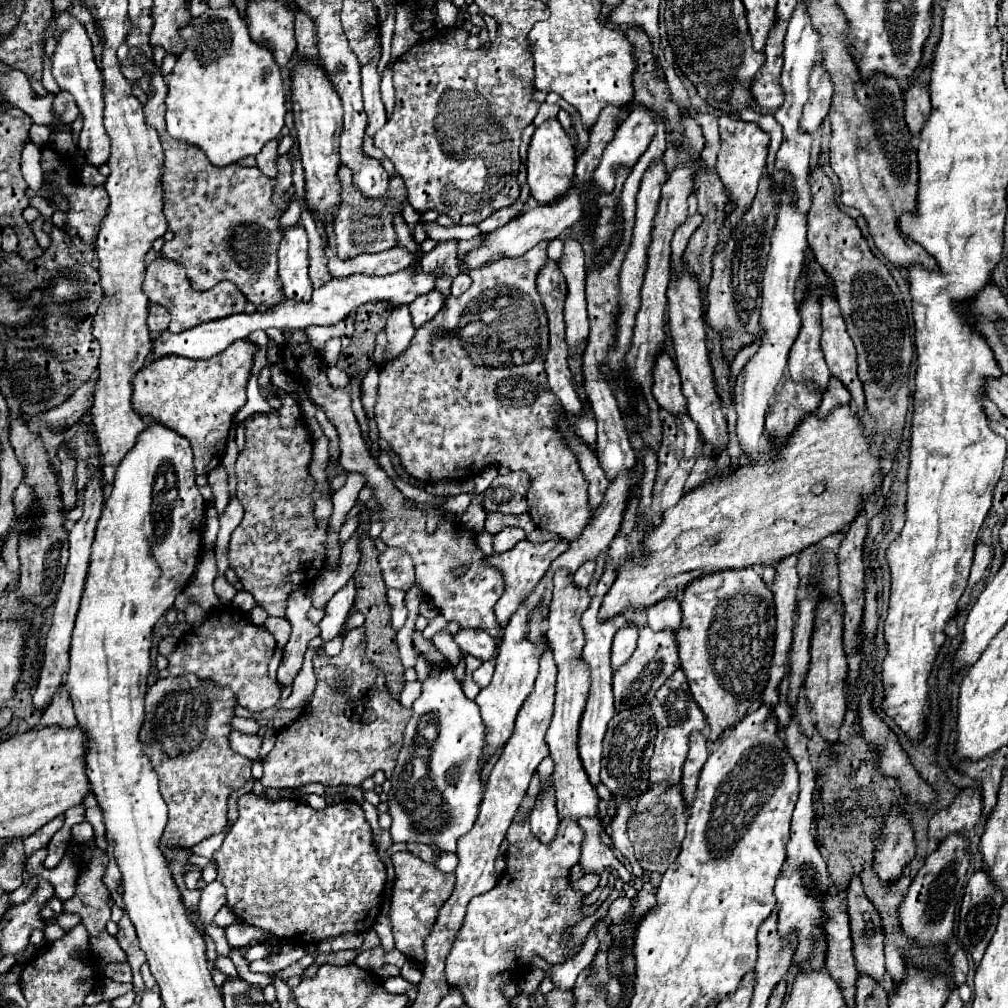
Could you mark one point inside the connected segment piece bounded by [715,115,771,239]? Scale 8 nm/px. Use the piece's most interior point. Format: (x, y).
(742, 157)

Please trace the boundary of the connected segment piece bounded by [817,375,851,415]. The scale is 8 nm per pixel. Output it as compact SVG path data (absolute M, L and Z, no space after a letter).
M829 377L829 389L823 393L823 403L821 403L821 407L817 409L817 415L825 415L825 413L829 413L829 409L833 409L833 407L837 407L837 405L845 405L845 403L849 403L849 399L851 399L851 395L847 393L847 389L845 389L845 385L841 385L839 381L837 381L837 377Z

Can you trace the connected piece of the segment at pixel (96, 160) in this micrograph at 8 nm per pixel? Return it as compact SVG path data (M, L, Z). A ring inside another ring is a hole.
M75 21L71 25L71 29L67 33L63 33L63 37L59 39L51 69L53 69L53 77L59 83L59 87L69 91L75 97L77 107L83 113L83 129L79 133L79 149L85 151L87 163L91 167L97 169L97 167L105 165L109 159L109 135L105 133L105 127L103 127L105 105L103 105L103 93L101 93L101 71L93 57L91 39L87 37L87 31L79 21Z

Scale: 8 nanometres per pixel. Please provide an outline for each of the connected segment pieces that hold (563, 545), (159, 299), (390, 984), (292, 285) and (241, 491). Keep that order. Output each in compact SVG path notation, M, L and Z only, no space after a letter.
M527 539L517 543L513 549L501 553L501 555L489 555L487 557L487 565L499 569L503 573L503 581L505 581L505 593L501 595L501 599L495 605L495 617L497 623L501 625L501 629L505 629L505 625L509 623L509 617L517 611L517 607L521 605L521 601L525 601L525 597L535 589L535 585L541 581L541 577L547 573L549 565L553 559L557 559L561 553L565 553L565 549L569 549L569 541L547 541L547 543L539 543L533 545Z
M159 257L147 265L143 289L145 289L145 295L149 297L149 301L163 305L171 313L171 323L169 323L171 333L181 333L185 329L193 329L195 325L199 325L203 321L215 321L221 317L229 317L237 311L243 311L245 303L247 303L245 295L231 281L221 281L219 285L215 285L209 291L195 291L189 285L185 269L179 263L169 261L165 257Z
M391 977L383 981L383 987L391 994L404 994L409 987L413 987L411 983L407 983L403 977Z
M303 227L285 229L279 247L279 275L289 299L309 301L313 287L309 279L309 241Z
M277 393L281 407L277 413L255 413L245 425L245 449L237 457L237 499L245 509L241 525L233 531L229 543L229 563L237 571L245 591L253 595L259 607L263 607L273 617L285 617L285 605L289 593L297 591L301 585L309 585L313 577L323 569L325 563L325 539L327 523L313 517L313 491L315 479L309 475L309 461L313 439L305 427L301 409L293 395Z

